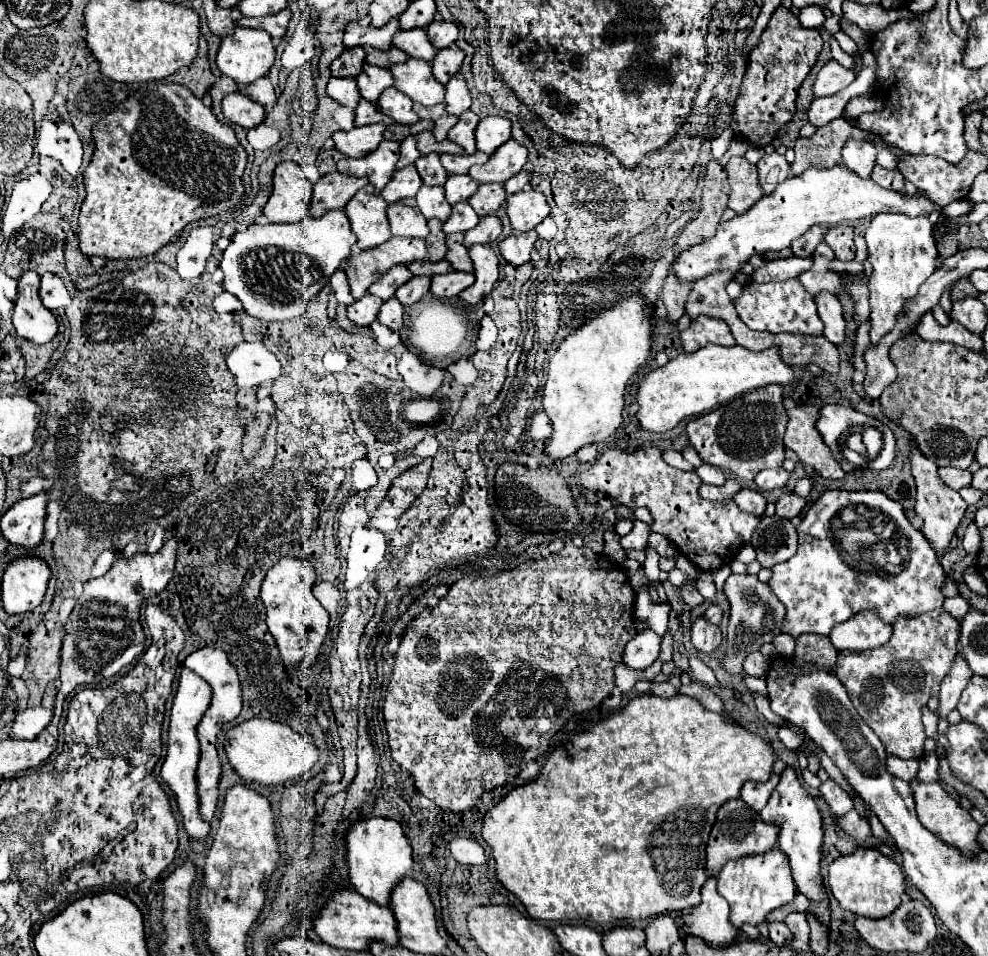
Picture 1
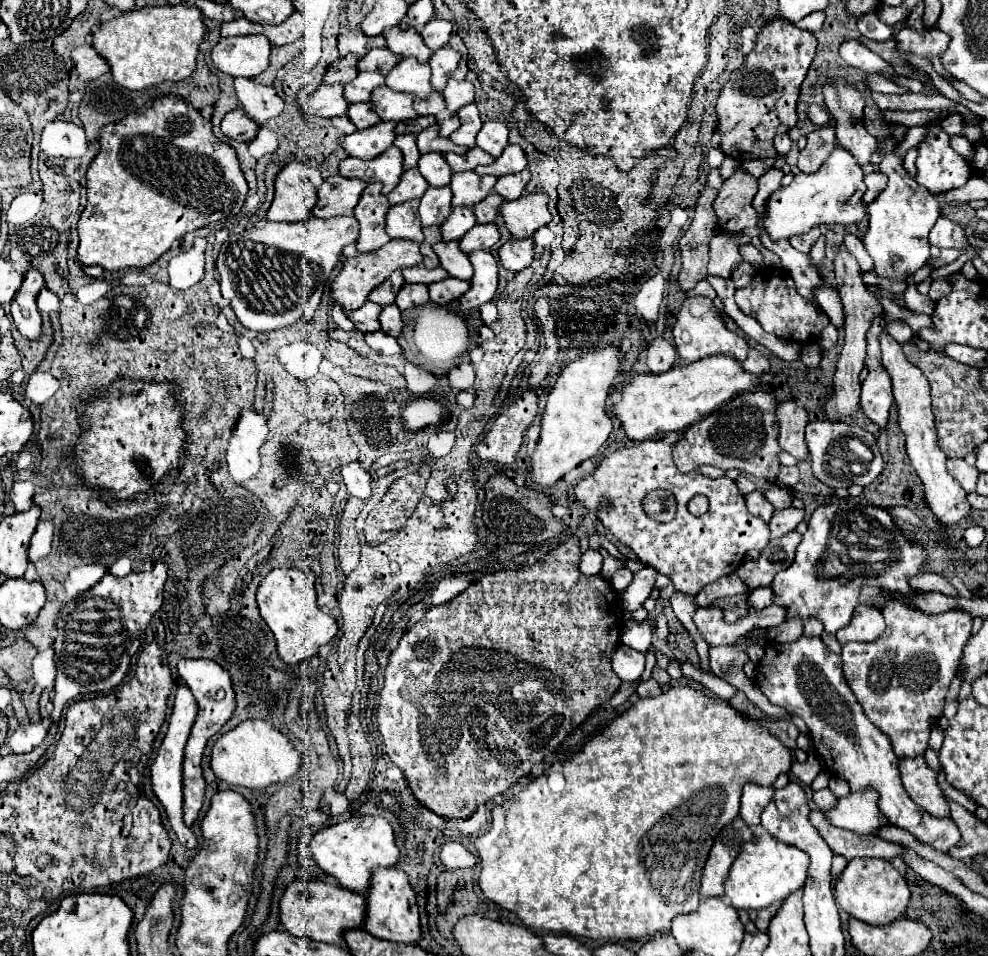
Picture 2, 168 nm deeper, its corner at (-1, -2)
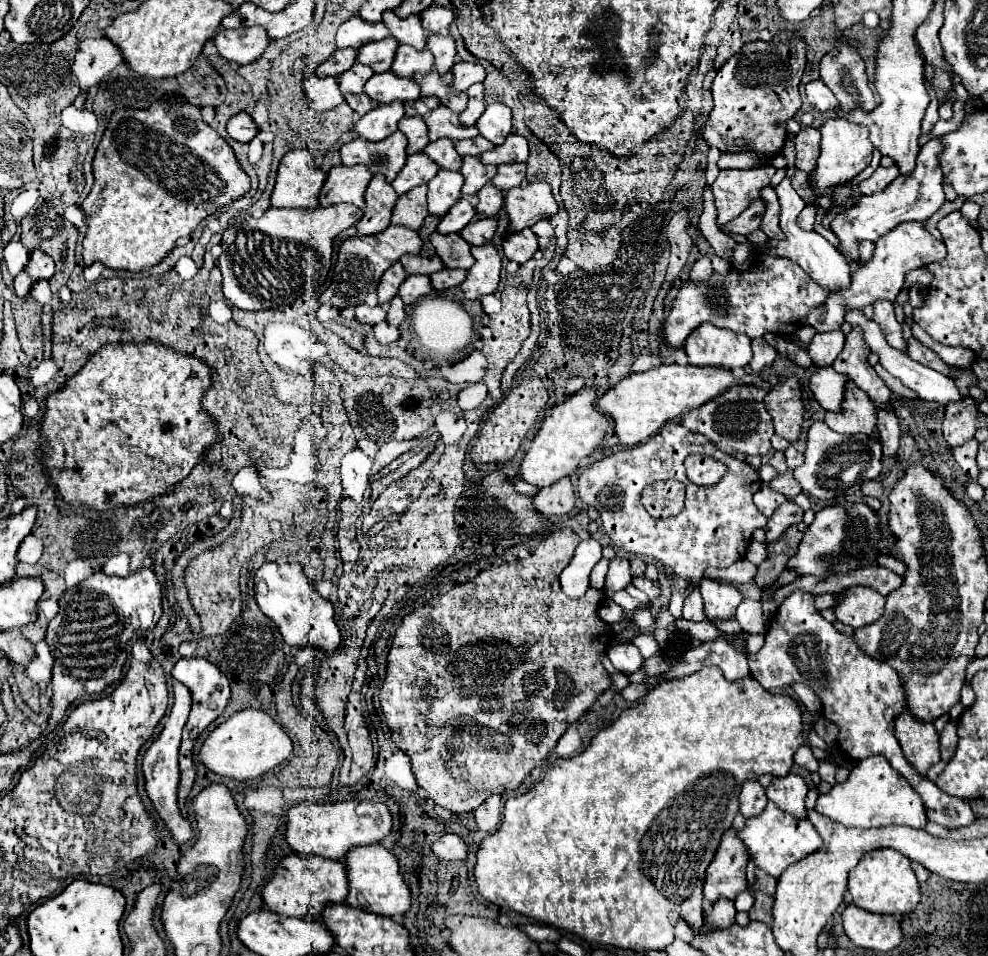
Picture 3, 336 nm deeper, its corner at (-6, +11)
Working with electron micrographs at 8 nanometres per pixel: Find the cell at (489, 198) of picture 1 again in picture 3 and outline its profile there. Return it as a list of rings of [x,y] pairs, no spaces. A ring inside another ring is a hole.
[[[493,184],[485,186],[485,190],[481,190],[477,196],[479,196],[479,204],[475,206],[477,218],[497,216],[499,210],[503,208],[503,192]]]

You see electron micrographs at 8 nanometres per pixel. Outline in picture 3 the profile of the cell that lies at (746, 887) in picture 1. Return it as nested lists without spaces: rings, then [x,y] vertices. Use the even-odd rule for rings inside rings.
[[[769,802],[759,816],[747,820],[745,828],[739,832],[739,838],[745,842],[747,852],[755,862],[755,866],[765,870],[773,878],[779,878],[787,866],[813,854],[821,846],[821,836],[817,834],[817,830],[809,820],[797,820],[779,810],[777,806],[773,806],[773,802]]]

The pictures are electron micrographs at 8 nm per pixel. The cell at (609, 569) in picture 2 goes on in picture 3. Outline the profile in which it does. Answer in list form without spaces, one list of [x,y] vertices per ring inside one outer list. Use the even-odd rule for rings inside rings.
[[[601,558],[601,560],[595,564],[595,568],[593,568],[593,572],[591,572],[591,586],[593,586],[593,588],[601,588],[601,586],[605,584],[607,568],[609,568],[609,560],[607,560],[607,558]]]

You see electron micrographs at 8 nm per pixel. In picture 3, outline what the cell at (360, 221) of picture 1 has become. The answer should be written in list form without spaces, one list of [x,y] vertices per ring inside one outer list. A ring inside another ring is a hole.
[[[375,174],[365,192],[363,218],[357,222],[359,234],[379,234],[391,224],[391,210],[397,202],[397,192],[383,174]]]

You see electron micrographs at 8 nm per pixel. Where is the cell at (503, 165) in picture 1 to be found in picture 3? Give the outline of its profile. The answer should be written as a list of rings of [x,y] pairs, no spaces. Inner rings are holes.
[[[509,134],[501,146],[495,146],[493,150],[481,154],[481,162],[495,164],[495,166],[509,164],[509,162],[527,162],[527,154],[529,154],[527,140],[523,136]]]

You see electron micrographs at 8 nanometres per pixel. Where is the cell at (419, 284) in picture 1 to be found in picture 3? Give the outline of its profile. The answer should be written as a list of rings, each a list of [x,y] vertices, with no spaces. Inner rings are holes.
[[[407,276],[405,282],[399,286],[399,296],[405,304],[413,304],[419,298],[427,296],[431,290],[433,286],[427,276]]]

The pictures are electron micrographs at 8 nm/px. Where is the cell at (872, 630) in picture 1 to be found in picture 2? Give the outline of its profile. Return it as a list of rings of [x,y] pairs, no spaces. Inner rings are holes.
[[[860,603],[860,607],[856,607],[852,621],[842,627],[840,631],[836,631],[836,639],[840,641],[840,645],[848,643],[848,641],[860,641],[860,643],[870,643],[876,641],[882,633],[884,633],[886,625],[884,625],[884,617],[880,613],[878,607]]]

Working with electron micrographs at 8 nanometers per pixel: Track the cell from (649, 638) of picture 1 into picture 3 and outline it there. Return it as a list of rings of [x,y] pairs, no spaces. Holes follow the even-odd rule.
[[[625,642],[625,644],[617,644],[617,646],[611,646],[607,650],[607,656],[611,660],[611,664],[619,670],[619,672],[637,672],[643,664],[643,656],[639,652],[637,646],[633,646],[631,642]]]

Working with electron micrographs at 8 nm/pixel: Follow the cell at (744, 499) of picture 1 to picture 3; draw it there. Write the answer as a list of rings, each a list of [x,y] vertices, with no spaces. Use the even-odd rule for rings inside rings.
[[[763,486],[763,488],[753,496],[753,500],[755,500],[757,508],[769,518],[769,516],[775,512],[775,508],[779,508],[787,498],[785,498],[783,494],[779,494],[779,492],[771,490],[769,486]]]

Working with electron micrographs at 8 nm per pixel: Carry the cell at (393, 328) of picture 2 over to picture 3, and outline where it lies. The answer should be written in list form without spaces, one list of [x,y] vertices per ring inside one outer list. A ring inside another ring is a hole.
[[[395,296],[389,304],[389,310],[387,310],[387,322],[391,326],[399,326],[403,320],[405,320],[405,304],[399,296]]]

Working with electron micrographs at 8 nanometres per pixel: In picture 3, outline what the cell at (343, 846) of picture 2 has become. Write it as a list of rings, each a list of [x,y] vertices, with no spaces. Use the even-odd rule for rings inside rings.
[[[347,800],[337,804],[313,804],[301,802],[287,812],[287,830],[285,840],[295,852],[307,856],[321,856],[337,862],[345,862],[345,856],[355,846],[377,844],[391,834],[393,818],[385,804],[369,800]]]

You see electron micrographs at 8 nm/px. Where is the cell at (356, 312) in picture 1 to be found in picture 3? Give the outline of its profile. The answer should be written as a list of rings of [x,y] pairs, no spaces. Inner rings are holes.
[[[359,304],[355,308],[355,318],[361,322],[361,324],[379,324],[385,320],[385,310],[377,304],[377,306],[369,306],[369,304]]]

